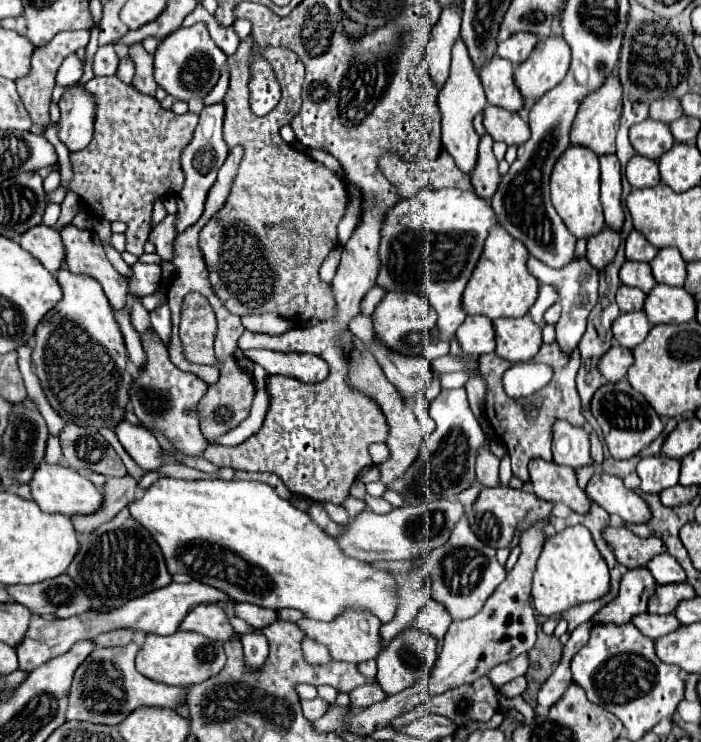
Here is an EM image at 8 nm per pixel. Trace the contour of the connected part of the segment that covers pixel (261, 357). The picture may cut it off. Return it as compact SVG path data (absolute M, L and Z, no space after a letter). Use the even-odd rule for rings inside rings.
M243 350L243 354L265 368L267 374L283 374L303 382L319 382L329 374L329 366L307 353L283 353L273 350Z

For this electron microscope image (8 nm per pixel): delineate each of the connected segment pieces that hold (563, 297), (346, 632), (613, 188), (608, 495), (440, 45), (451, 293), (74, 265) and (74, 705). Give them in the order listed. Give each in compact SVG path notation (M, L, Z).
M529 256L527 260L527 268L529 272L541 282L541 284L549 284L557 290L559 294L559 302L563 306L563 312L561 312L561 318L559 322L555 324L557 328L557 342L559 346L563 348L563 352L571 352L581 336L585 334L585 324L587 324L587 316L589 312L595 308L595 302L597 302L597 286L599 286L599 272L595 270L595 266L591 266L591 262L585 260L585 256L581 258L573 258L567 266L555 270L555 268L549 268L547 264L539 262L537 258Z
M345 610L339 618L335 618L331 622L301 618L297 622L297 626L303 630L303 634L307 638L327 646L335 660L359 664L363 660L375 658L377 652L381 650L381 644L379 644L379 626L381 626L381 622L379 622L379 618L375 618L375 614L371 614L367 610Z
M603 154L601 160L601 204L605 214L605 224L613 230L623 226L623 208L621 208L621 164L615 154Z
M597 470L597 474L587 484L585 492L603 510L621 516L629 524L641 524L647 522L647 518L651 518L647 502L633 490L625 488L621 478L605 474L603 470Z
M449 6L441 12L439 22L431 30L431 40L427 48L427 62L429 62L429 74L441 90L449 78L449 64L451 64L451 48L455 40L459 38L459 26L461 26L461 8Z
M459 188L421 190L415 198L405 198L387 212L381 230L381 268L377 284L385 292L399 290L403 294L423 294L429 298L437 312L439 328L437 346L431 348L431 354L423 354L429 362L449 354L455 330L465 320L461 294L481 256L489 228L495 224L497 218L489 202L479 198L473 190L463 192Z
M73 224L59 230L65 244L65 264L71 272L89 274L101 286L113 308L123 308L127 302L127 280L109 264L101 248L99 236L89 230L79 230Z
M135 642L121 648L95 648L75 672L71 696L69 696L67 720L85 720L85 722L99 722L99 724L115 726L139 706L175 708L177 704L183 704L185 702L183 688L155 682L135 670L137 650L139 650L139 644Z

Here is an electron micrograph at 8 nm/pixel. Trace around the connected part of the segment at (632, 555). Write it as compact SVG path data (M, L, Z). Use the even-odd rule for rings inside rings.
M625 526L603 528L603 538L613 548L617 562L627 568L645 566L653 556L665 552L665 544L659 538L639 538Z

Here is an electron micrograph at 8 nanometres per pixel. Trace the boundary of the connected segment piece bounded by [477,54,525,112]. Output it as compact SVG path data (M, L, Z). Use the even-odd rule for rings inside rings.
M495 54L491 62L485 62L481 68L477 68L477 74L489 104L517 112L525 102L513 82L513 70L515 68L511 62L507 62L507 58L499 58Z

